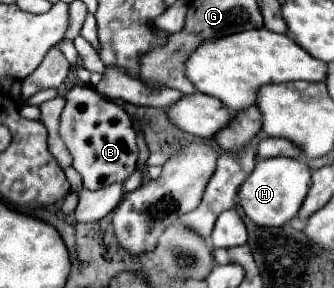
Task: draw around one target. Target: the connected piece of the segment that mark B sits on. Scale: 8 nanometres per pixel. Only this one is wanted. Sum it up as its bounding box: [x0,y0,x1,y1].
[58,83,138,191]

